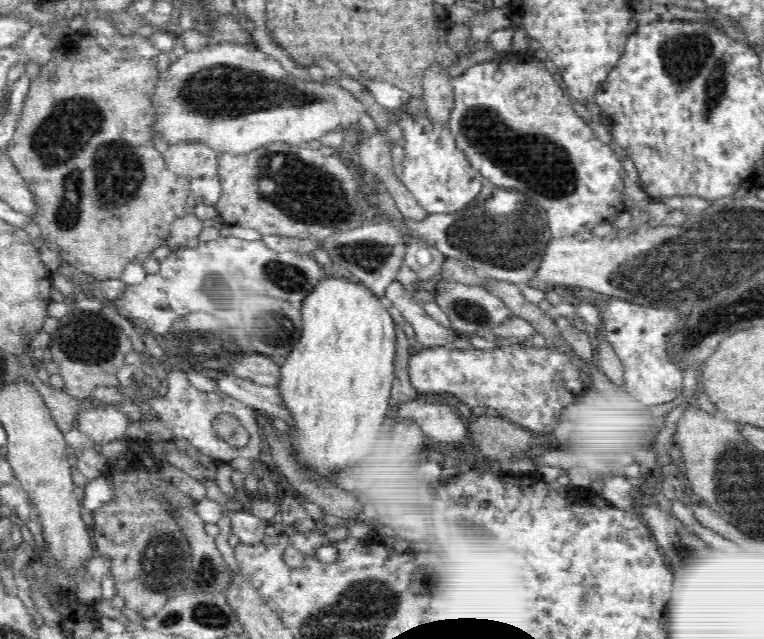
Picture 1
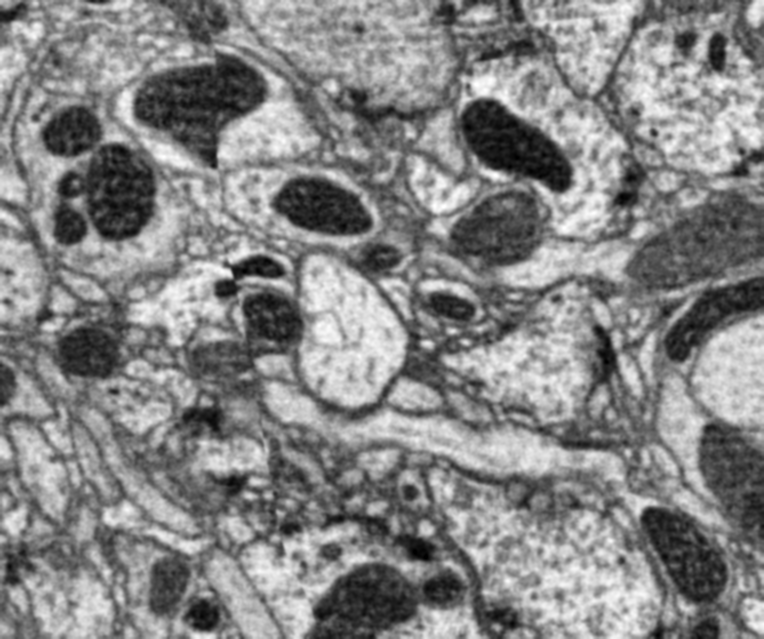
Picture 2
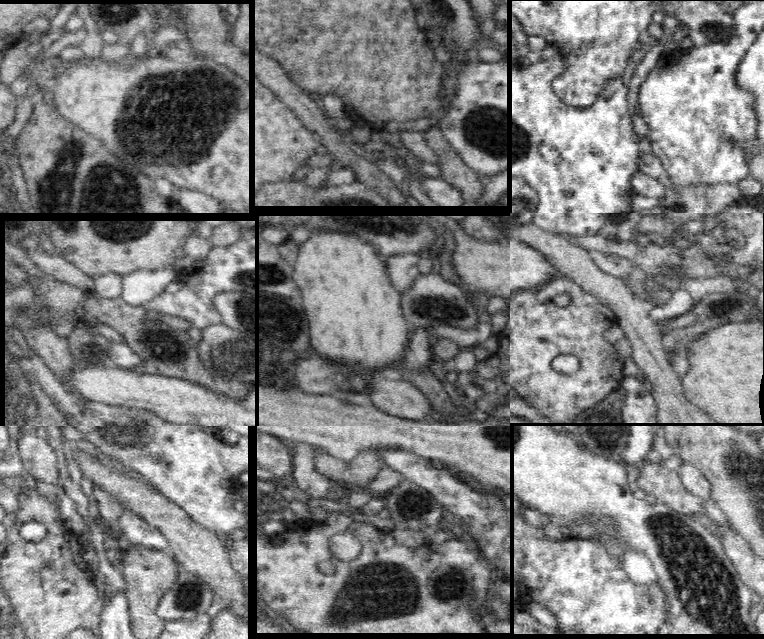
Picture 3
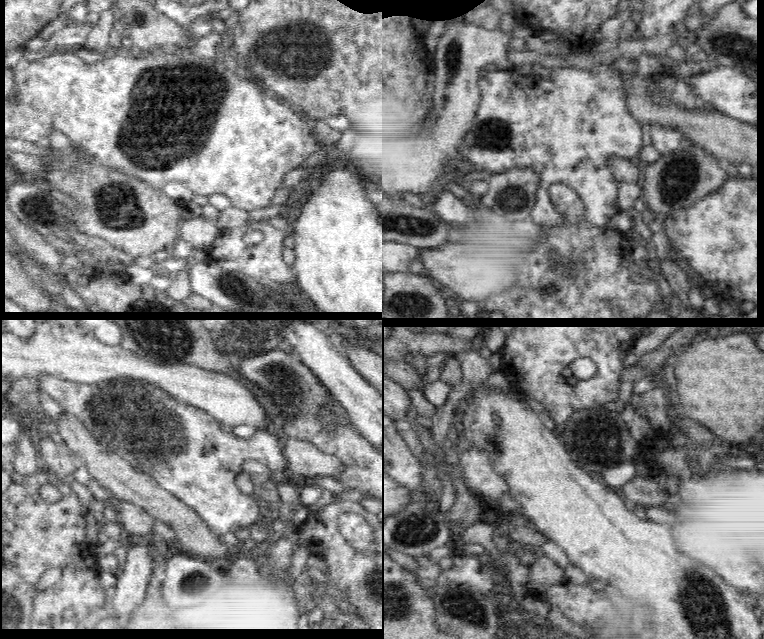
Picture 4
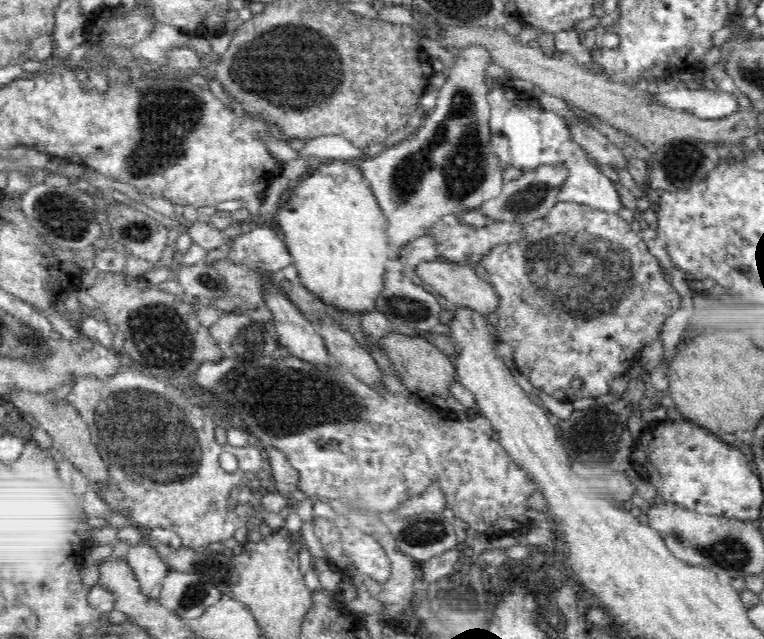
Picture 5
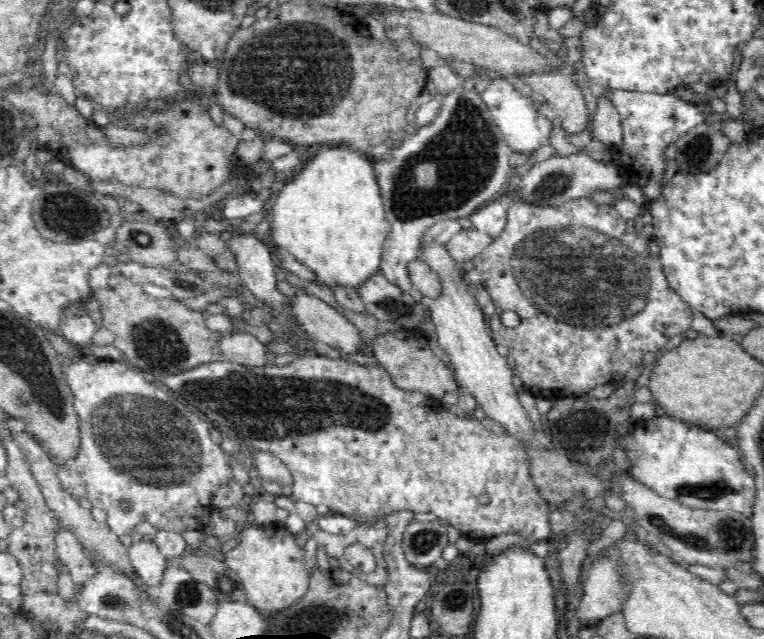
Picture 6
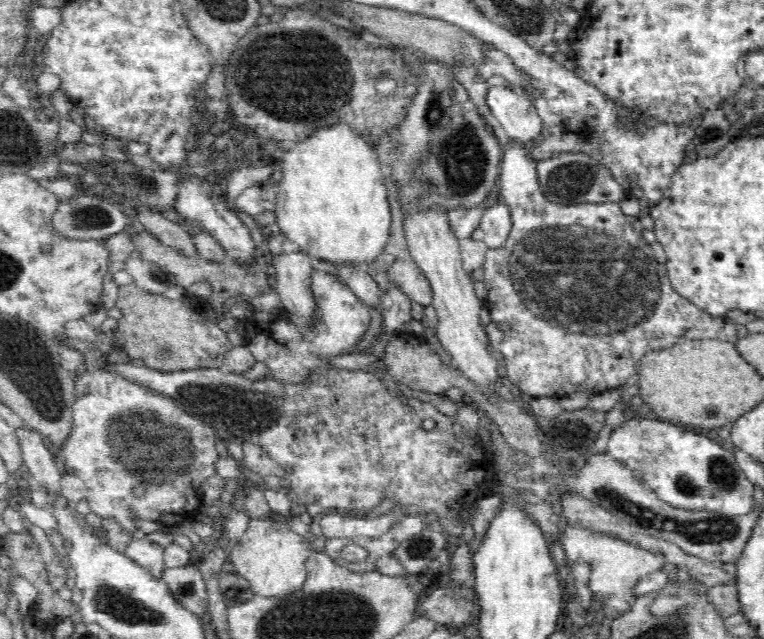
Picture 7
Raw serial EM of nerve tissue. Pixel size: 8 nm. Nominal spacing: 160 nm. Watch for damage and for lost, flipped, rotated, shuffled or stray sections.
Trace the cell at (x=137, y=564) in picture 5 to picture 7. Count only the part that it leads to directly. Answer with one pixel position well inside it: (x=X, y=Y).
(x=151, y=557)

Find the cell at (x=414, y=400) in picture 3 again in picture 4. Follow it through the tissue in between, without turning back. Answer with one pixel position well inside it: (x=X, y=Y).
(x=388, y=396)

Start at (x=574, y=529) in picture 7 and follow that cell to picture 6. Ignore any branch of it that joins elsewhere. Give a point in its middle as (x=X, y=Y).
(x=605, y=593)

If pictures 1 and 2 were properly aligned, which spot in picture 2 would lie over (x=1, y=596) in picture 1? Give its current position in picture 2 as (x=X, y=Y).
(x=6, y=612)

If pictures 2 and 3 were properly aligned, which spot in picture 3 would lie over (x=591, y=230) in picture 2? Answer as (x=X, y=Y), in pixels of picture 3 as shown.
(x=586, y=235)

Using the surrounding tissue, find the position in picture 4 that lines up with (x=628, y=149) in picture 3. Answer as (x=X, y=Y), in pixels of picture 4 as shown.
(x=619, y=146)

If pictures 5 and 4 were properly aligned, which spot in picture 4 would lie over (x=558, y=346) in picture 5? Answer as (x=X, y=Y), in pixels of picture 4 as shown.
(x=553, y=349)

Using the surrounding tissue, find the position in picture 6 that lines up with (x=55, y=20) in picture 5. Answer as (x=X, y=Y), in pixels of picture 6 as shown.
(x=53, y=22)

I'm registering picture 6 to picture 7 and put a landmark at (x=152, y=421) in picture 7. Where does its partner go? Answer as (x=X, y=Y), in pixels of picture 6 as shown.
(x=152, y=421)

